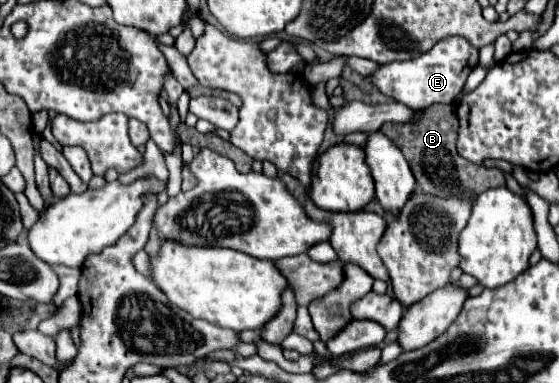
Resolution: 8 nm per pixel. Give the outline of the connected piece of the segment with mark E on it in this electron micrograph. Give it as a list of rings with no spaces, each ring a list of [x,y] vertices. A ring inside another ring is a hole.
[[[446,37],[424,55],[410,61],[386,63],[380,69],[376,69],[370,77],[384,95],[392,97],[398,103],[404,103],[406,107],[412,107],[414,111],[420,111],[432,103],[454,103],[456,95],[462,91],[466,83],[466,77],[472,73],[472,69],[476,69],[476,65],[478,49],[472,47],[468,39]]]

